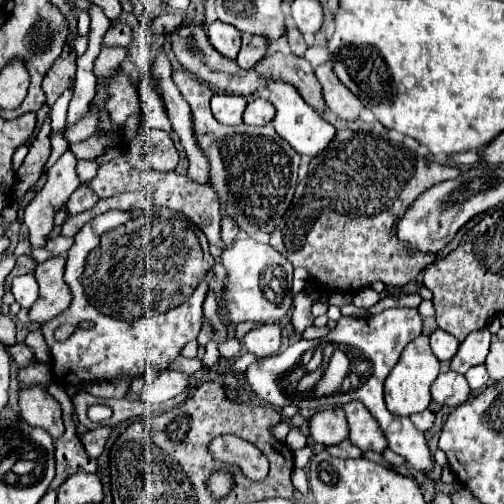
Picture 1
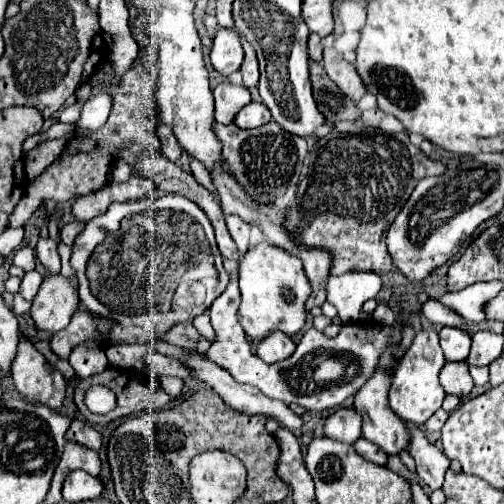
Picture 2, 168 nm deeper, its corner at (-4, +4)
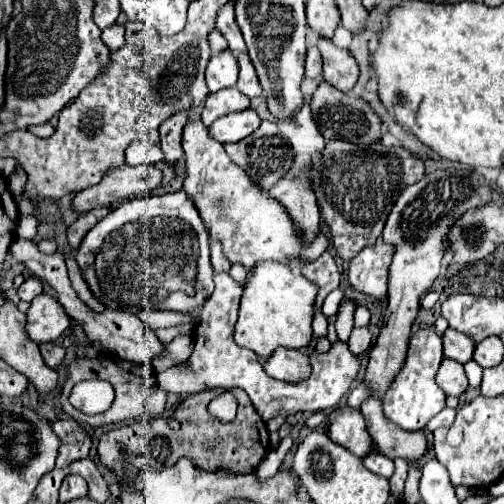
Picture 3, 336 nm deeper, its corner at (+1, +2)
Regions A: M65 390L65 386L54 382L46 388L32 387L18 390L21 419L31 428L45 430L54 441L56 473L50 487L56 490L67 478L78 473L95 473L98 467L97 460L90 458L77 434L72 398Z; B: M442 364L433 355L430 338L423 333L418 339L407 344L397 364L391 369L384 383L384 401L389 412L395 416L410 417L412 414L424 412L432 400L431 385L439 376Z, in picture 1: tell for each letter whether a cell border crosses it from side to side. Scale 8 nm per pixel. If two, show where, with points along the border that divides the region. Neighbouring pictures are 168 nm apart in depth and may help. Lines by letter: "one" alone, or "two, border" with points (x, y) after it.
A: two, border (46, 388), (46, 391), (61, 409), (63, 431), (54, 441)
B: one

